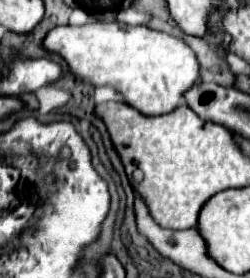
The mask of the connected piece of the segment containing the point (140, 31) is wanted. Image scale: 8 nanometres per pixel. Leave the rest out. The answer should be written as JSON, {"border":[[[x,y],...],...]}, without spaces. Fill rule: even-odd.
{"border":[[[87,23],[87,25],[63,25],[51,29],[43,39],[43,49],[49,53],[59,53],[71,75],[83,83],[89,83],[91,87],[109,85],[113,87],[127,105],[135,107],[137,111],[143,111],[143,115],[163,115],[173,111],[181,99],[183,93],[199,81],[199,63],[195,59],[195,53],[189,49],[183,39],[171,37],[161,31],[153,31],[149,27],[133,27],[125,23]]]}

